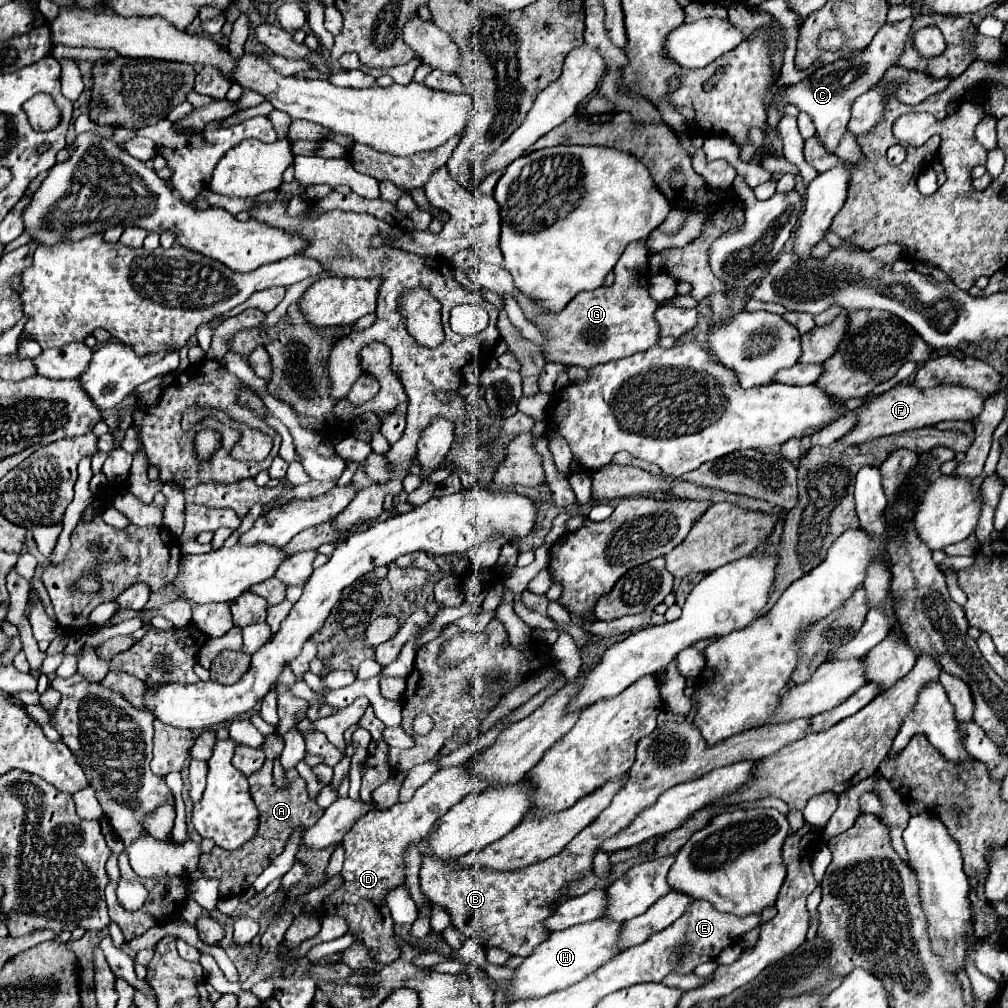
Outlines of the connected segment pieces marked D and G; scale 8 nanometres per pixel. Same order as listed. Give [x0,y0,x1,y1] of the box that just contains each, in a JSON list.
[[319,765,485,965],[471,241,659,367]]

